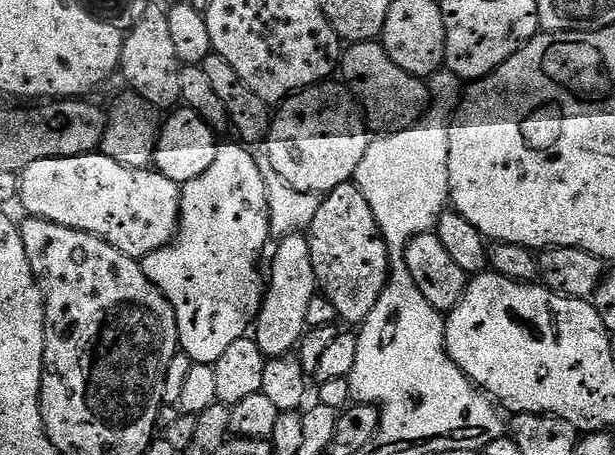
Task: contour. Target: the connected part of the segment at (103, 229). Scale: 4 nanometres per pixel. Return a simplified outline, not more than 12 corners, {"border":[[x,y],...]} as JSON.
{"border":[[100,152],[20,171],[26,215],[138,260],[171,242],[181,186]]}

